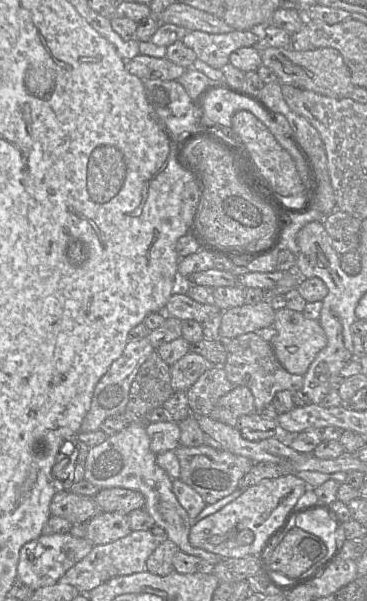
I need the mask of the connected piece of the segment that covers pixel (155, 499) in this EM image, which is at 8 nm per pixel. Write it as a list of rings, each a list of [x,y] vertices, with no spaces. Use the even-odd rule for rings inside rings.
[[[129,423],[120,432],[108,436],[103,443],[89,449],[84,479],[102,489],[120,487],[141,492],[145,497],[144,509],[155,523],[165,530],[166,537],[173,541],[181,552],[199,557],[206,567],[214,566],[223,558],[196,548],[189,542],[191,519],[173,492],[173,479],[157,464],[156,456],[150,449],[146,423]]]

